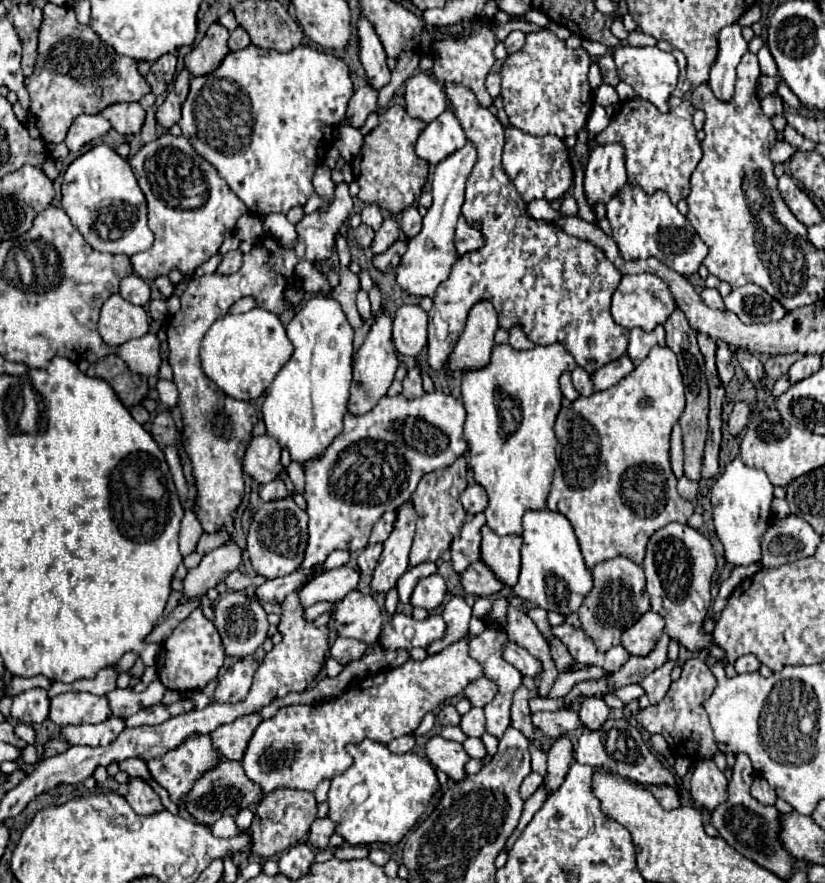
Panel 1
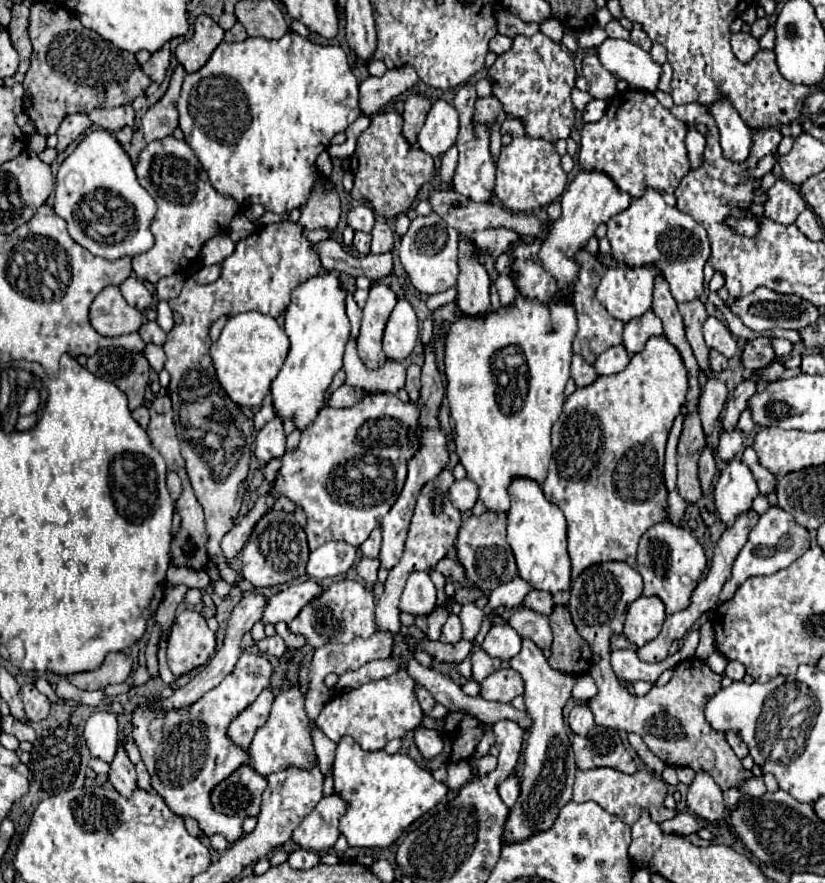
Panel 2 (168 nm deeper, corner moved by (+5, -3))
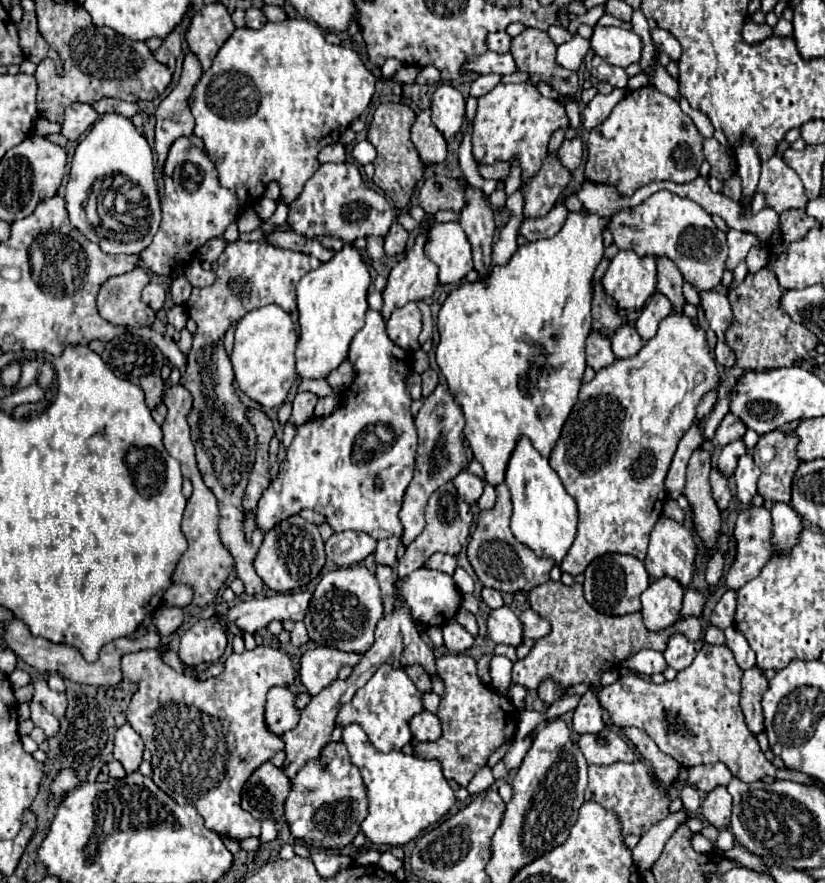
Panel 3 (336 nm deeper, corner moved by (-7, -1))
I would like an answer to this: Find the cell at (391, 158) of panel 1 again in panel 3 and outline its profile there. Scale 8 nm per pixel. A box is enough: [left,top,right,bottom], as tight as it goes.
[368,102,424,208]

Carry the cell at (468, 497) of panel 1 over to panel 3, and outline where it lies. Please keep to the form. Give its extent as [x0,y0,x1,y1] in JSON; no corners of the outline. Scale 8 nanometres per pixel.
[452,470,484,504]

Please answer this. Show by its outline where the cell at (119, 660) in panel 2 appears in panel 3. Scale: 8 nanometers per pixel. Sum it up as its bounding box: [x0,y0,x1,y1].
[122,644,296,840]

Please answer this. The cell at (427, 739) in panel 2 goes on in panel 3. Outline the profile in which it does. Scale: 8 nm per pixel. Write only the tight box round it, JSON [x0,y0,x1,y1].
[410,710,442,742]

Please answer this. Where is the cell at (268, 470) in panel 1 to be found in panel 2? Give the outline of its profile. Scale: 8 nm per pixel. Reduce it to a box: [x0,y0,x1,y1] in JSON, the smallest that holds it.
[254,418,286,464]

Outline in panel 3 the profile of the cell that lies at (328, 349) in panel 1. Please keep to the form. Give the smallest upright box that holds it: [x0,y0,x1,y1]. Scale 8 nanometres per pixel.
[296,244,370,378]

